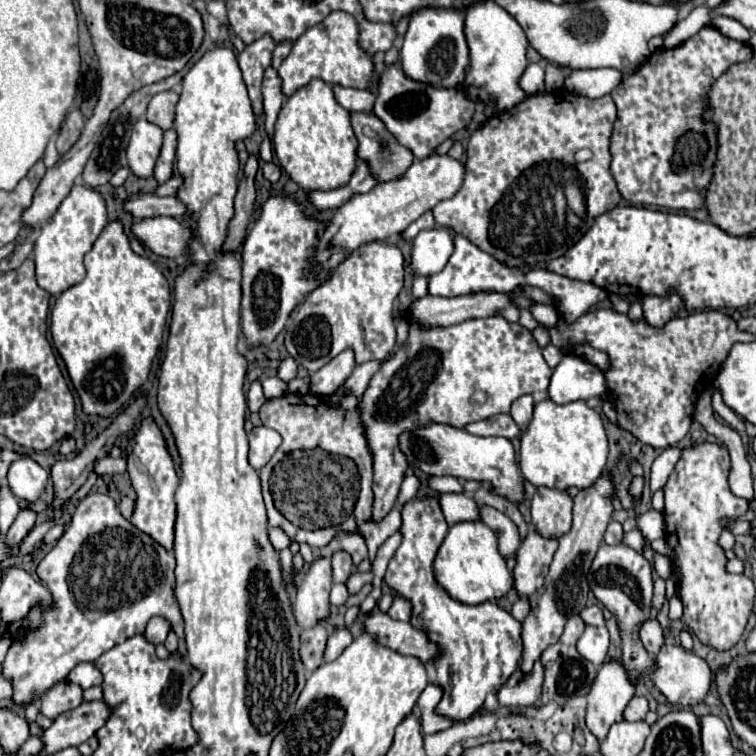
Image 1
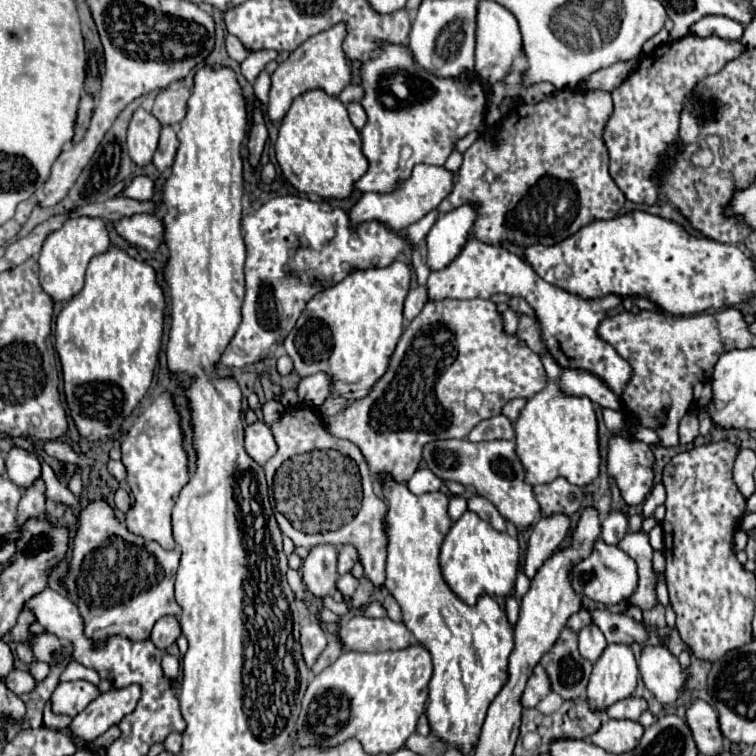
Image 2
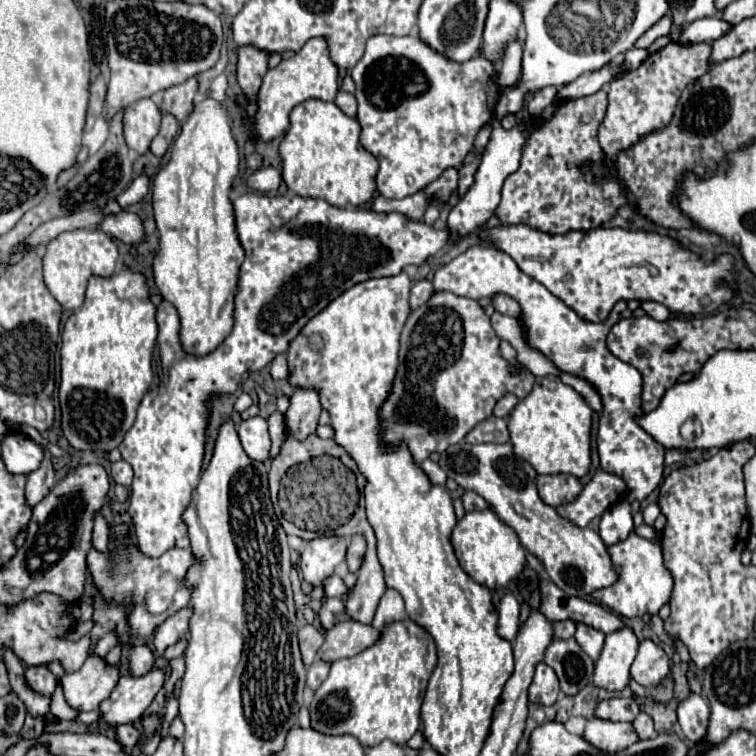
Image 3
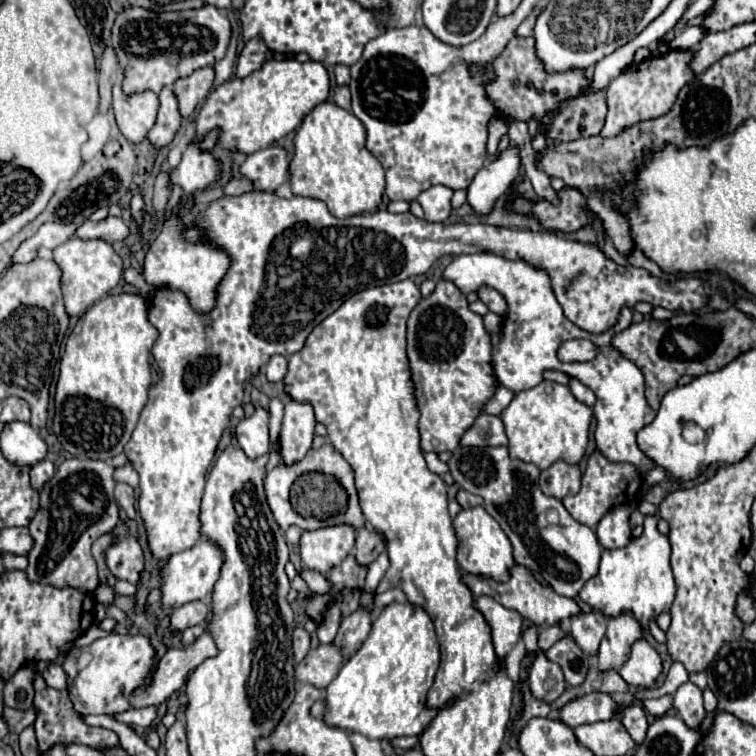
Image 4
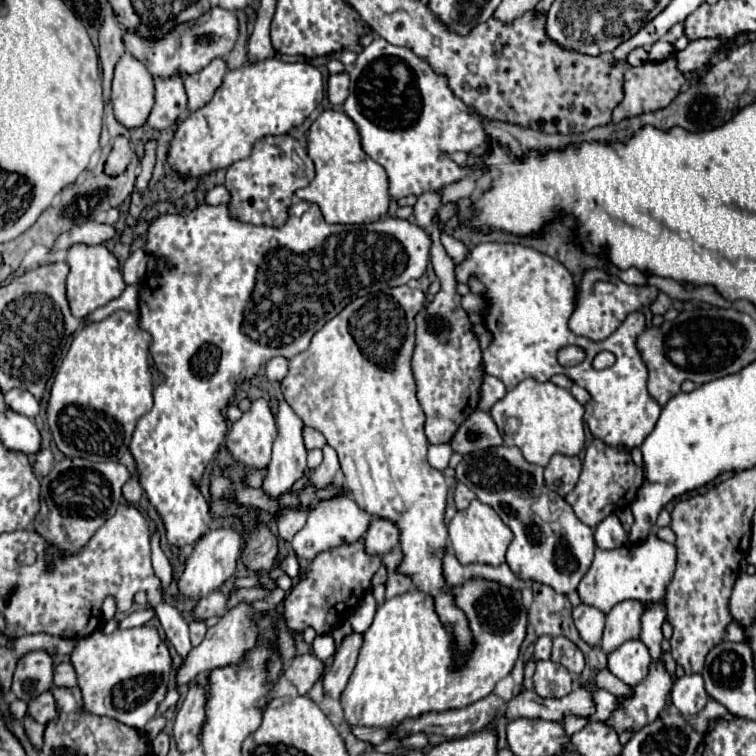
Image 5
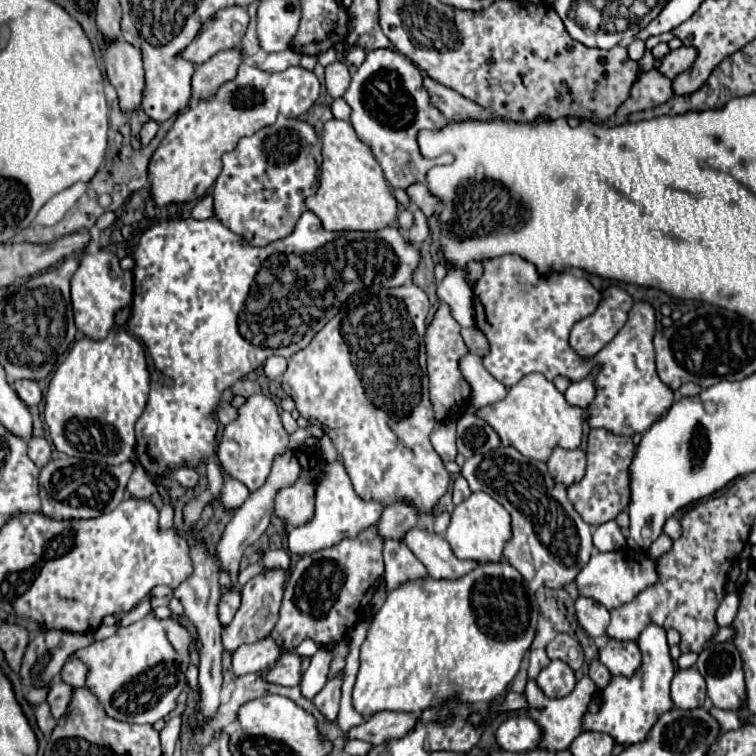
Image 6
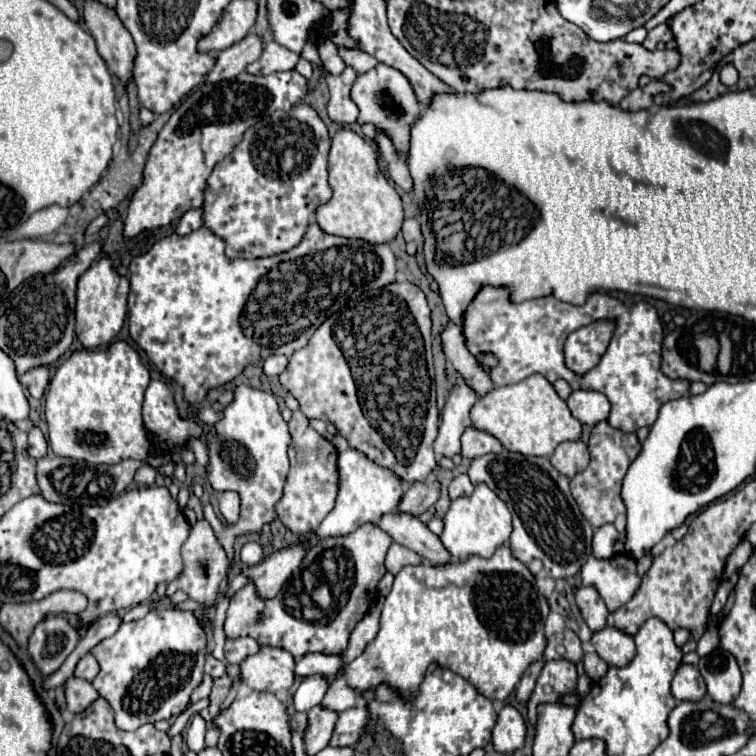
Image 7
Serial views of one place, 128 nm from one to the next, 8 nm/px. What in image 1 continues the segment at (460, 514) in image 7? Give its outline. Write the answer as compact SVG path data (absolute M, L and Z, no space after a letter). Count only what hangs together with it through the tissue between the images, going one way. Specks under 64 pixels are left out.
M458 522L450 526L438 554L434 558L434 578L448 592L450 598L476 606L482 602L496 602L512 588L512 572L498 552L498 540L484 522Z

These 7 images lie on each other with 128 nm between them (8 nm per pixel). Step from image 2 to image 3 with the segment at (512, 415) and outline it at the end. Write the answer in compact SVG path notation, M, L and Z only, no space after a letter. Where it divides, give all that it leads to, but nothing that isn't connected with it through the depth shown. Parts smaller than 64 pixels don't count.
M506 394L502 400L498 400L498 404L496 404L496 408L494 408L494 414L498 416L498 418L508 418L510 416L510 412L514 410L514 406L518 404L518 398L516 396L512 396L512 394Z

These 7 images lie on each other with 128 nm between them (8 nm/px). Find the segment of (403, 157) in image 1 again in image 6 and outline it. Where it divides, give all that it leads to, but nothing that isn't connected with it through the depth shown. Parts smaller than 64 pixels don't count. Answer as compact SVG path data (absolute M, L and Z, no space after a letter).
M334 62L326 66L326 90L332 98L342 98L350 86L350 72L346 64Z

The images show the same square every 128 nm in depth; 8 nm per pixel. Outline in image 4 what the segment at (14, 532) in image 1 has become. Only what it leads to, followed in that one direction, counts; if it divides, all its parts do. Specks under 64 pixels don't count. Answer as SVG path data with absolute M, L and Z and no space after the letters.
M44 458L40 460L40 464L34 464L30 468L30 484L34 490L42 490L42 486L54 476L54 464L50 458Z

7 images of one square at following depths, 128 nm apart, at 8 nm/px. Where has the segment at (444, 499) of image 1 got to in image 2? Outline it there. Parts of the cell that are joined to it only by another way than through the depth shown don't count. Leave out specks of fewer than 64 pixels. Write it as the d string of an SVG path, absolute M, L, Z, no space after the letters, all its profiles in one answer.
M450 496L448 504L448 516L452 522L456 522L466 512L466 498L464 496Z

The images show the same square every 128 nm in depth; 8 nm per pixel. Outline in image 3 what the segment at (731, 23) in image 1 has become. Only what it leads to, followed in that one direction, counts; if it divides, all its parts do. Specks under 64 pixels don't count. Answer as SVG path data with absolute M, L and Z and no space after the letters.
M720 16L700 18L700 20L694 20L692 24L686 26L680 42L682 44L698 44L698 42L708 42L710 44L710 42L722 38L724 34L728 34L730 30L732 30L732 24L728 24Z

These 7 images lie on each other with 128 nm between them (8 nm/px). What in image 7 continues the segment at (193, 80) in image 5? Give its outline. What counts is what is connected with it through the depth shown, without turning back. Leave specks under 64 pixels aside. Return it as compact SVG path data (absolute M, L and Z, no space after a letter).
M250 32L244 40L216 54L216 62L212 70L206 74L206 82L214 84L220 80L236 78L240 72L246 70L248 64L260 58L260 52L262 52L262 40L256 38L254 32Z

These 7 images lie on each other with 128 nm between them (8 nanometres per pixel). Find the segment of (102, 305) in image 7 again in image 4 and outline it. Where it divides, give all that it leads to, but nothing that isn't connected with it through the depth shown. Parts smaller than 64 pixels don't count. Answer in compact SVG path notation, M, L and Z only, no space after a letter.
M70 238L62 246L54 248L54 262L62 270L62 294L68 316L82 316L100 296L106 296L116 288L122 276L122 258L114 252L112 244L104 240L80 240Z

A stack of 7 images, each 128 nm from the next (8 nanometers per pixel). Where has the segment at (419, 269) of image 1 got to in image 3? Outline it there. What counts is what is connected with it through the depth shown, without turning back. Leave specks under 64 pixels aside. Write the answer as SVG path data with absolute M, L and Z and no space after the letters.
M498 118L492 120L492 124L490 124L492 134L490 134L488 146L482 154L482 162L480 162L480 168L476 172L476 180L474 180L472 188L468 190L468 194L448 214L446 228L448 228L450 242L474 232L478 226L482 226L494 214L494 210L500 202L500 188L502 188L506 176L516 172L516 168L520 166L520 148L524 148L524 128L528 128L528 124L532 124L532 120L528 120L526 124L518 124L510 130L504 130Z

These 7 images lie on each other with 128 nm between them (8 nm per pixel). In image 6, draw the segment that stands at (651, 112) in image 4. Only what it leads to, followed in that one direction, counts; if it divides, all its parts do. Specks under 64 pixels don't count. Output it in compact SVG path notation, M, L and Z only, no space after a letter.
M652 68L648 72L638 72L630 96L618 108L616 118L619 120L626 119L626 116L640 112L640 110L648 110L654 106L660 106L664 102L668 102L672 98L672 80L666 78L660 70Z

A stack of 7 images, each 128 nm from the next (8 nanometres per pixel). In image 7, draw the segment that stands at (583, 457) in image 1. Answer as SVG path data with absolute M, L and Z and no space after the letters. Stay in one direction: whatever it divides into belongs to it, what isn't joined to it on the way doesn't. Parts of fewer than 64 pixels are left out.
M532 374L518 384L496 386L478 398L470 418L476 428L496 436L504 448L524 456L552 456L560 442L578 440L582 434L582 424L568 412L566 402L556 394L554 386L540 374Z

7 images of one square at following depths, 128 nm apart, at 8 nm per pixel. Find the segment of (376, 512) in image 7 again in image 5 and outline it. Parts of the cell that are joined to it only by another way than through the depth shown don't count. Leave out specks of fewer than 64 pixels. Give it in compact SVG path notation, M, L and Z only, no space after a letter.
M348 494L336 496L336 500L324 500L324 504L318 504L316 508L312 508L312 512L308 514L306 526L294 536L292 548L298 558L312 562L320 552L360 540L364 536L370 520L372 520L372 516L368 516L366 512L360 512L356 502Z

